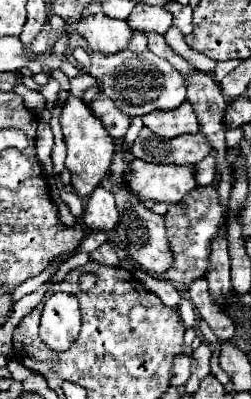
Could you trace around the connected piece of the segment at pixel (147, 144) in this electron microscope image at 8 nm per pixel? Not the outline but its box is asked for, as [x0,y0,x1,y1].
[133,129,211,165]

